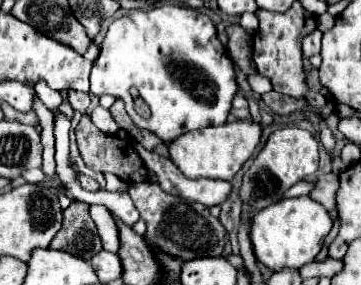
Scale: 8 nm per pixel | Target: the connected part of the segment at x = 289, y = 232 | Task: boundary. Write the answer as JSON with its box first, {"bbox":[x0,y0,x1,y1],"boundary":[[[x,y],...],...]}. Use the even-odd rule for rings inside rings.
{"bbox":[251,196,333,268],"boundary":[[[309,196],[279,200],[265,210],[259,210],[251,226],[251,242],[257,256],[257,262],[271,268],[301,268],[307,262],[313,262],[321,252],[325,236],[331,232],[333,220],[329,212]]]}

